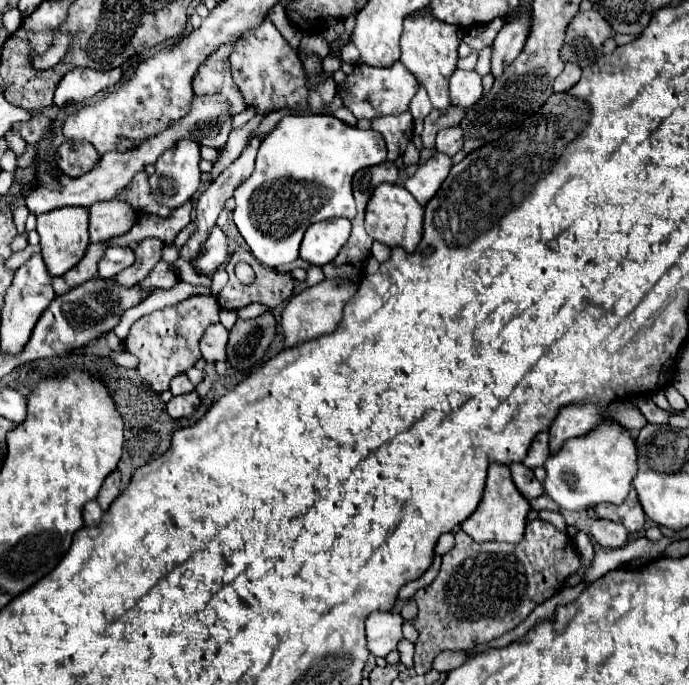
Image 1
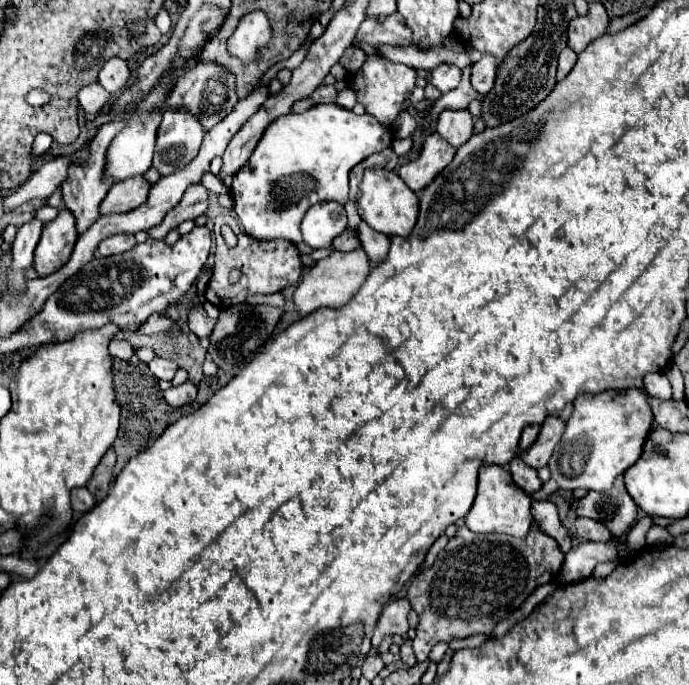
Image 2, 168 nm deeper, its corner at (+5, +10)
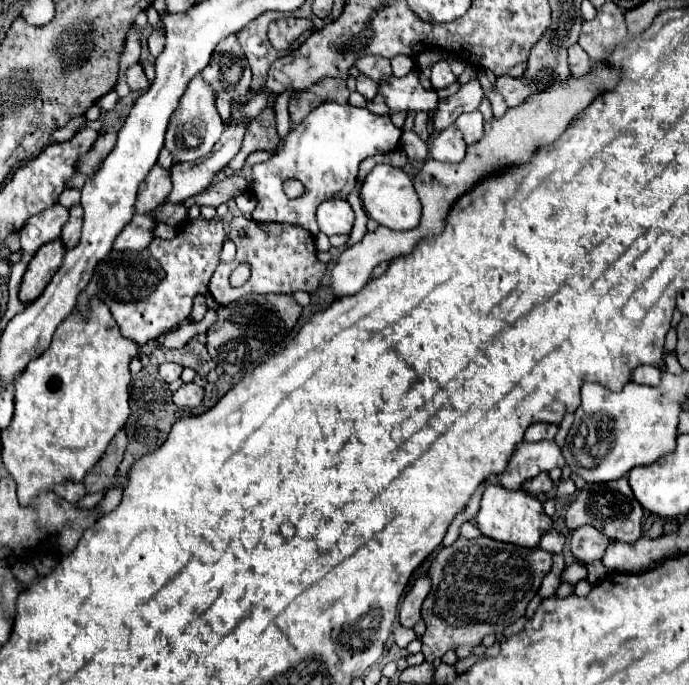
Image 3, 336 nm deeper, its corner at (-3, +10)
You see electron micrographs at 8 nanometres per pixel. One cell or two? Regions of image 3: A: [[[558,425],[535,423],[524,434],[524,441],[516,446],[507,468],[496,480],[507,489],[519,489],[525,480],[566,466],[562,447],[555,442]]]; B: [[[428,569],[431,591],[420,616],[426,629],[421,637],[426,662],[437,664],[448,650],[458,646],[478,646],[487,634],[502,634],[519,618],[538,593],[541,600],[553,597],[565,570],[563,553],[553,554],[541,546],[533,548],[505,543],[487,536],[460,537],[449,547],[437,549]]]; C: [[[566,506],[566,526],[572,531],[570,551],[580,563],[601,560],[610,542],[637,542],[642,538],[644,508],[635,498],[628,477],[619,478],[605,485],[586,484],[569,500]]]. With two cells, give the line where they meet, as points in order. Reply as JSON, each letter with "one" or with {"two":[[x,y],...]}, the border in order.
{"A":{"two":[[553,439],[540,439],[533,442],[524,441]]},"B":{"two":[[553,554],[552,565],[542,578],[538,593]]},"C":{"two":[[572,531],[580,525],[590,524],[610,541]]}}

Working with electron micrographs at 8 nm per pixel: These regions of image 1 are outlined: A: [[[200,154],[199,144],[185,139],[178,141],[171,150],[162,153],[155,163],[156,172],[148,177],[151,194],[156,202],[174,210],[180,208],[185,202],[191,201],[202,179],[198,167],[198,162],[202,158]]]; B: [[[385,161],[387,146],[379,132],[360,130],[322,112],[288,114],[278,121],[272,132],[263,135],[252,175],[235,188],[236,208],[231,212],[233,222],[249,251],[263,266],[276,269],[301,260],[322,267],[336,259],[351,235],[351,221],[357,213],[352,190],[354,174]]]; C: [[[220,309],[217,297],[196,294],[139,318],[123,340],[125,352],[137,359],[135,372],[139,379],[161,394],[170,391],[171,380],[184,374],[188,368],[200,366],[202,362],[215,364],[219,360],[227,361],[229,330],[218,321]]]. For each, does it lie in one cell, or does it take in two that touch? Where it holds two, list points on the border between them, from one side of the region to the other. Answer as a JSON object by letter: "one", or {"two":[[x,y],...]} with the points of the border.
{"A":"one","B":{"two":[[350,221],[340,216],[312,223],[302,236],[298,248],[299,259]]},"C":{"two":[[219,323],[210,325],[199,339],[202,361]]}}

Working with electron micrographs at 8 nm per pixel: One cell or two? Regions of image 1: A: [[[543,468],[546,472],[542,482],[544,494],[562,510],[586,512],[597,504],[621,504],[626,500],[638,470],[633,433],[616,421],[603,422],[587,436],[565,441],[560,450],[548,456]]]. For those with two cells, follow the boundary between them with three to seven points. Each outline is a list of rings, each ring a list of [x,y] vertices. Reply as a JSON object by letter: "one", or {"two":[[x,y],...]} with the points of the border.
{"A":"one"}

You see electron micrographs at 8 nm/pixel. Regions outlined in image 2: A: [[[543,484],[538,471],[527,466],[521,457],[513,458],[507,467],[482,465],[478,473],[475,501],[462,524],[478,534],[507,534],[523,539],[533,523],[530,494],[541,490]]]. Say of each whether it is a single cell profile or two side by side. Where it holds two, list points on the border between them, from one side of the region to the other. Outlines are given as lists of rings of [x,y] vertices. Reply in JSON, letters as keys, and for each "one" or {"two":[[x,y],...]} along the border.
{"A":{"two":[[507,467],[512,481],[529,495]]}}

